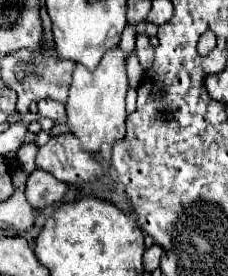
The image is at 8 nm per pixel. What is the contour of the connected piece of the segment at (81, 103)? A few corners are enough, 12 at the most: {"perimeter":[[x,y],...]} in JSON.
{"perimeter":[[105,52],[77,64],[67,124],[81,146],[125,136],[125,58]]}

